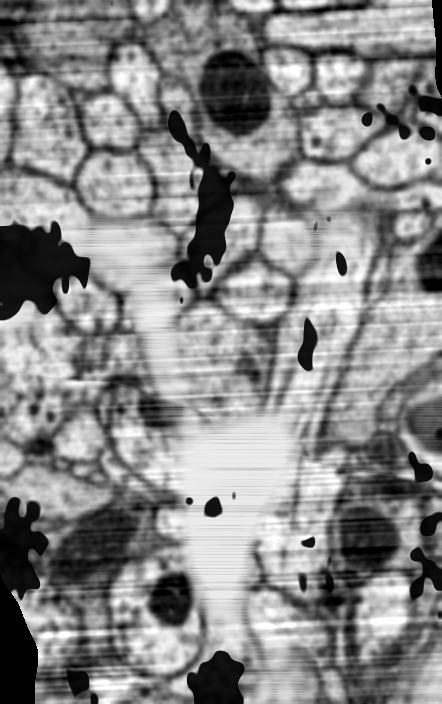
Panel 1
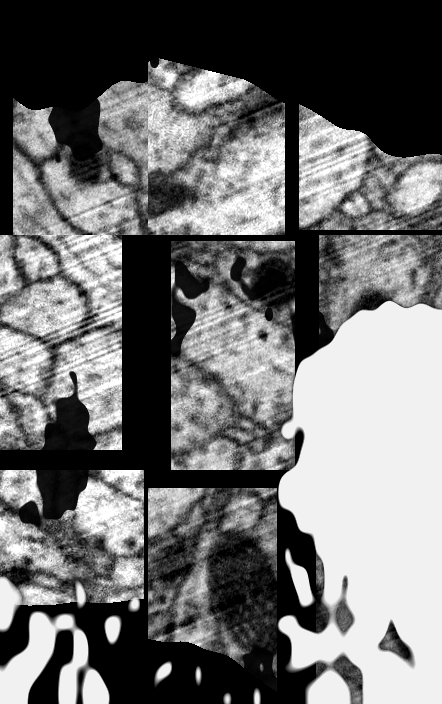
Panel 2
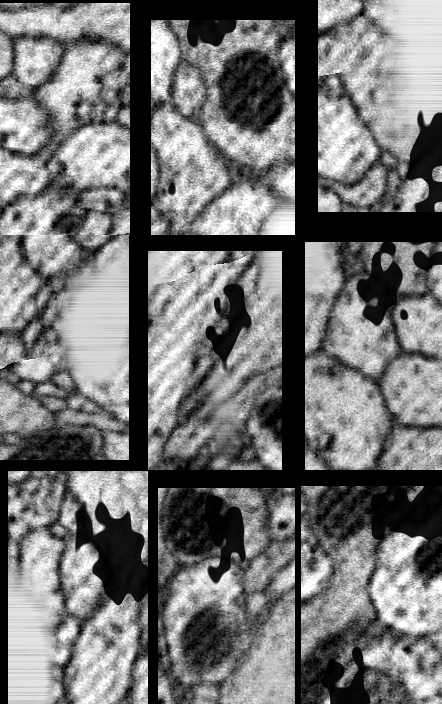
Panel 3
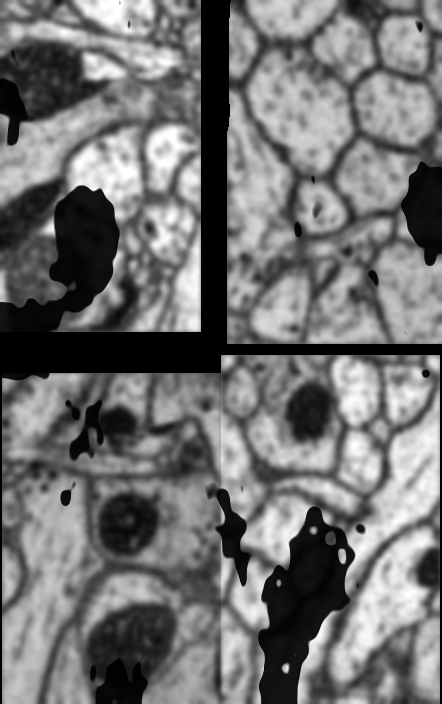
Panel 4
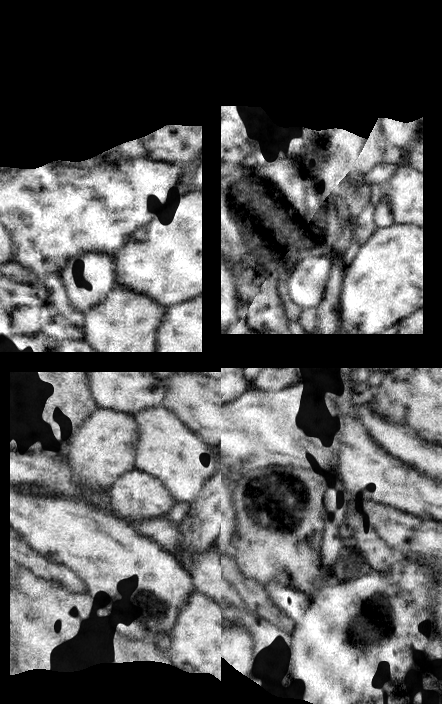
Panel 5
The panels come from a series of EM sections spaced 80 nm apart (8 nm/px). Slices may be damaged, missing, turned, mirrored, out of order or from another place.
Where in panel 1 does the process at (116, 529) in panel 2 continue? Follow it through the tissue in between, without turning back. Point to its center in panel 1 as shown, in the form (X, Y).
(81, 440)

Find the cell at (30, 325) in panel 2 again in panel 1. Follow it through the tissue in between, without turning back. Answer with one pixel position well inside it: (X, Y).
(255, 292)

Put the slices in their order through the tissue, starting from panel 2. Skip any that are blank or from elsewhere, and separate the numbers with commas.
2, 4, 5, 3, 1

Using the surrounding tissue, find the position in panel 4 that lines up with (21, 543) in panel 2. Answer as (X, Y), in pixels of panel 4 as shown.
(247, 210)

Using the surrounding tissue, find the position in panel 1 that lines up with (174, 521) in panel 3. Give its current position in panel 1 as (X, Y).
(344, 542)

